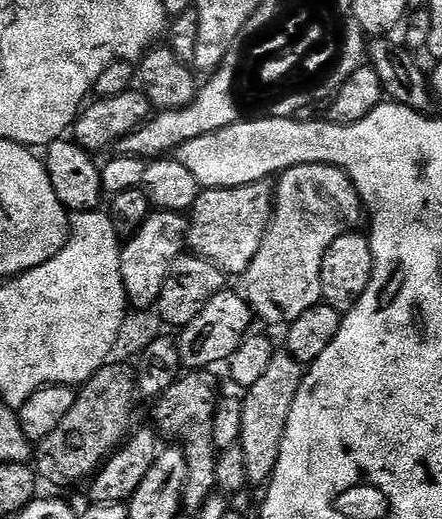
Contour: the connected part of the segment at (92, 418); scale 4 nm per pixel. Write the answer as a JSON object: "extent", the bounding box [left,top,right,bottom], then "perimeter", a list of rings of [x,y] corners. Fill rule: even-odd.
{"extent":[33,362,137,488],"perimeter":[[[114,362],[97,369],[87,379],[87,383],[78,389],[73,408],[69,414],[65,414],[65,418],[61,418],[61,426],[57,426],[53,434],[38,441],[33,452],[33,467],[38,479],[48,480],[59,488],[67,488],[78,480],[86,481],[94,477],[113,451],[111,436],[123,438],[128,435],[132,427],[131,411],[135,408],[135,400],[137,384],[132,369],[130,372],[125,365]]]}

